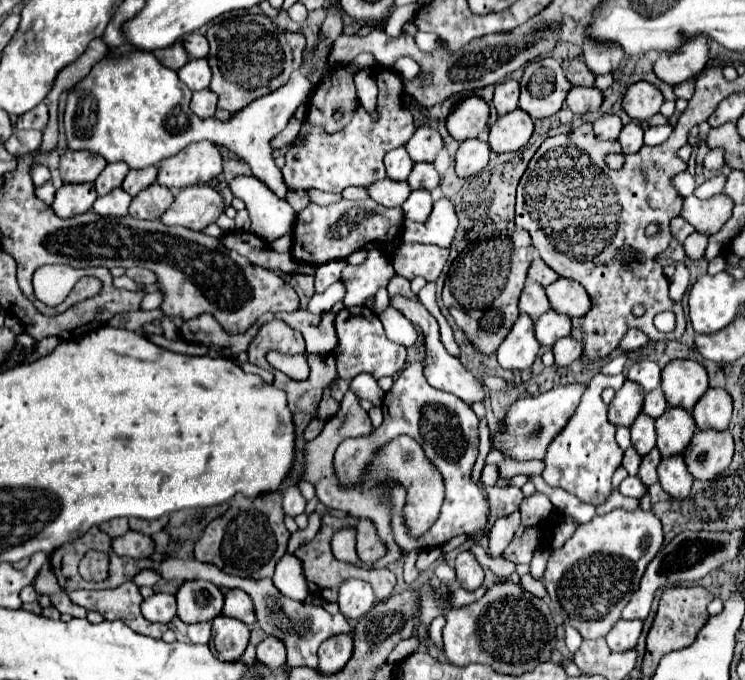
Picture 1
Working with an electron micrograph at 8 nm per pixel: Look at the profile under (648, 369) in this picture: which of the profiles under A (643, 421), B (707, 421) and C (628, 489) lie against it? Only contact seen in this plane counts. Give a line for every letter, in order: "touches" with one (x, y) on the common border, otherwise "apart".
A: apart
B: apart
C: apart

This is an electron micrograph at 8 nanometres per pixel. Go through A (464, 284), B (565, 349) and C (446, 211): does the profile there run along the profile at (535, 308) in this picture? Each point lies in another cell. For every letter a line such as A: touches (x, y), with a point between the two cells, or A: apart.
A: touches (519, 297)
B: apart
C: apart

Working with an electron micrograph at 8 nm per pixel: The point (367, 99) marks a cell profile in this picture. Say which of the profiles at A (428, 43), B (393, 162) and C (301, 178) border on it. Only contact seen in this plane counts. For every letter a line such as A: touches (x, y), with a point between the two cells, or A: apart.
A: apart
B: apart
C: touches (378, 92)

